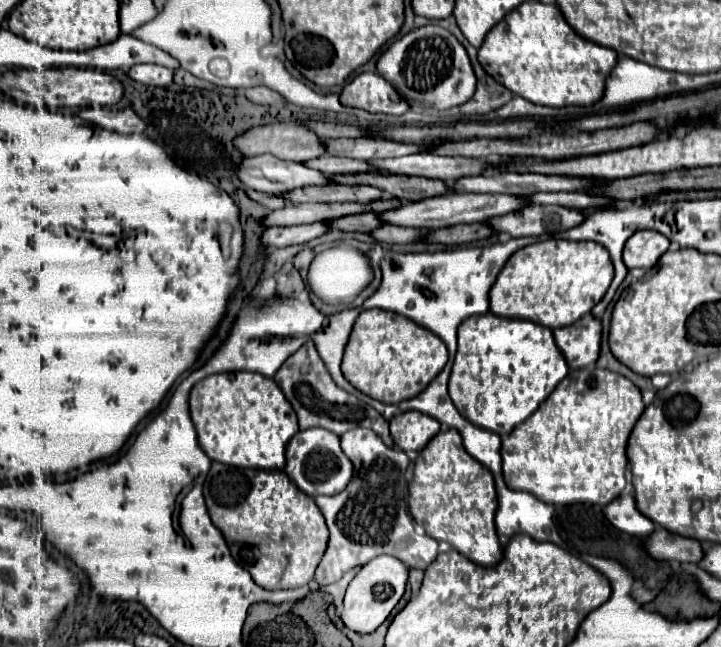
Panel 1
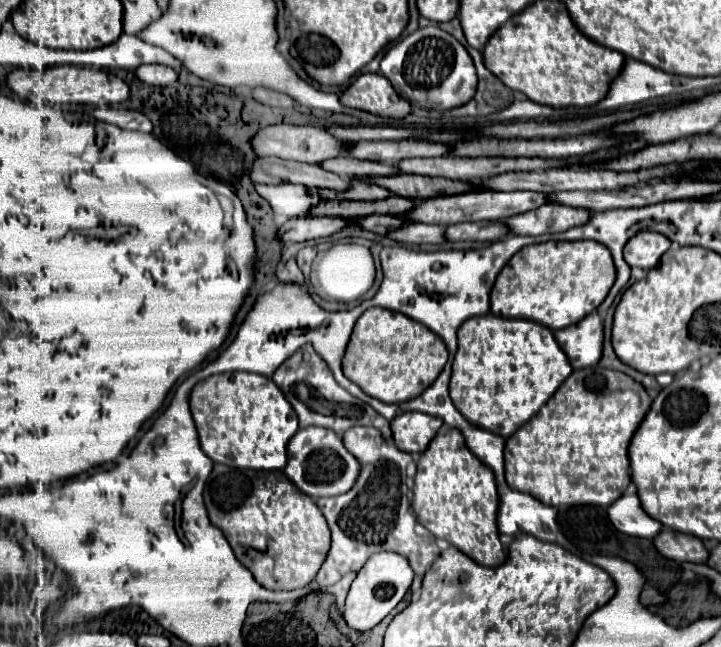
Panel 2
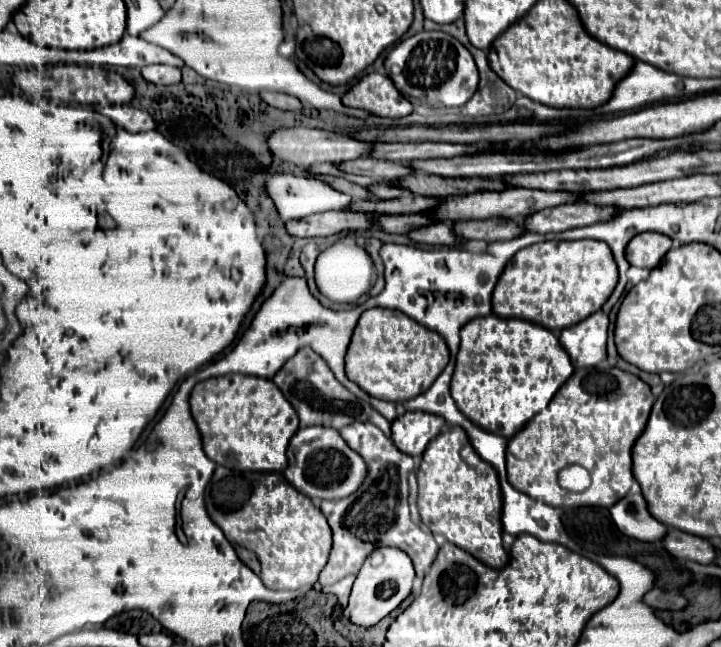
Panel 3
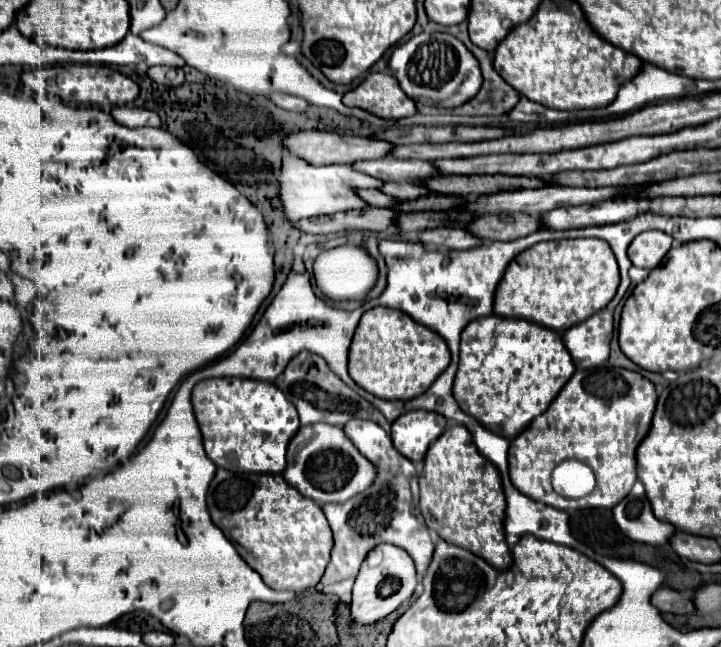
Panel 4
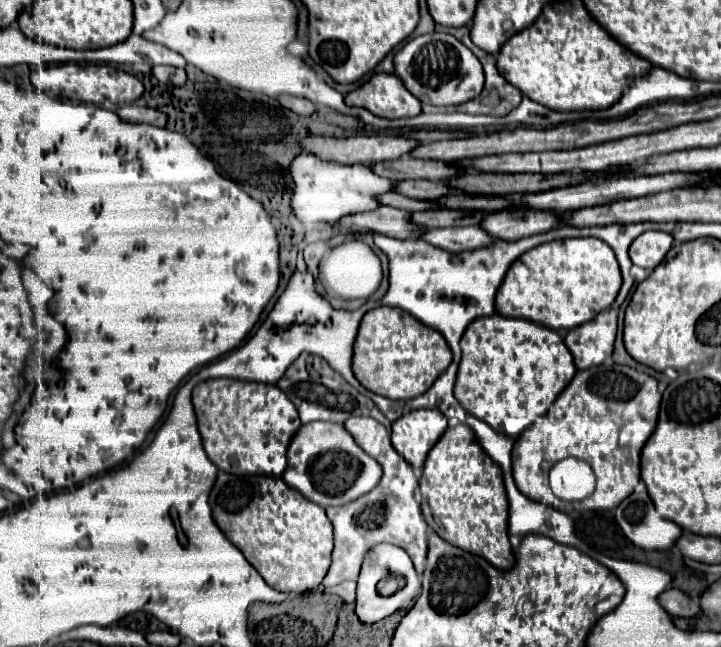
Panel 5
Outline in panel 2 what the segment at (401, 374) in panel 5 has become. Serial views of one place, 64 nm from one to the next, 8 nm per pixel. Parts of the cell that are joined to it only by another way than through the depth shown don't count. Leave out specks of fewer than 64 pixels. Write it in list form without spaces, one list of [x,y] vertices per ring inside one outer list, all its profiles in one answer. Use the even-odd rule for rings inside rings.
[[[368,308],[354,326],[342,370],[344,376],[358,384],[368,396],[388,404],[402,404],[420,396],[438,378],[446,362],[446,344],[424,324],[394,310]]]

